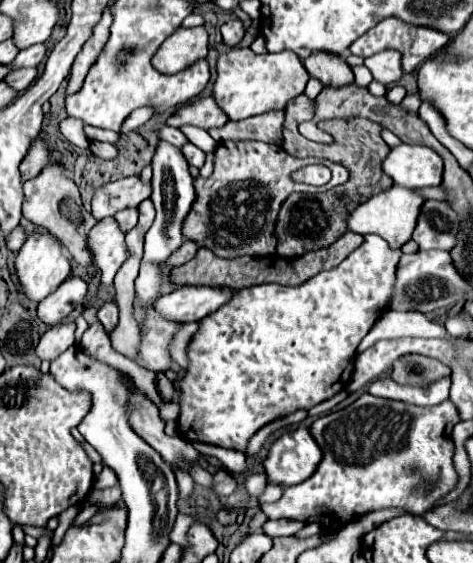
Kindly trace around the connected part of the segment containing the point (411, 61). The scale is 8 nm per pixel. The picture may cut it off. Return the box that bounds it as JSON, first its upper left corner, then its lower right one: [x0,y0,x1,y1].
[349,17,449,73]

